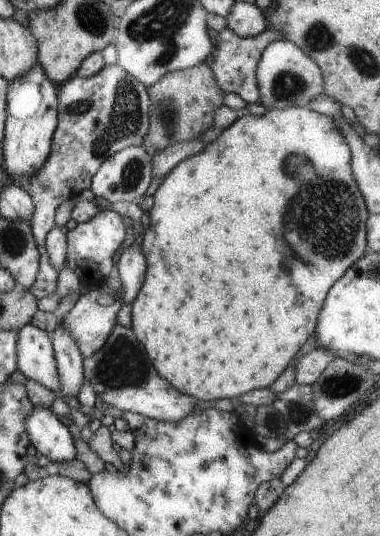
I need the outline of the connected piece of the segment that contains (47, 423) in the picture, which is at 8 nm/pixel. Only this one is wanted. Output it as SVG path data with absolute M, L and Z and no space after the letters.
M33 407L25 417L24 429L29 444L51 462L69 462L75 458L71 433L51 409Z

